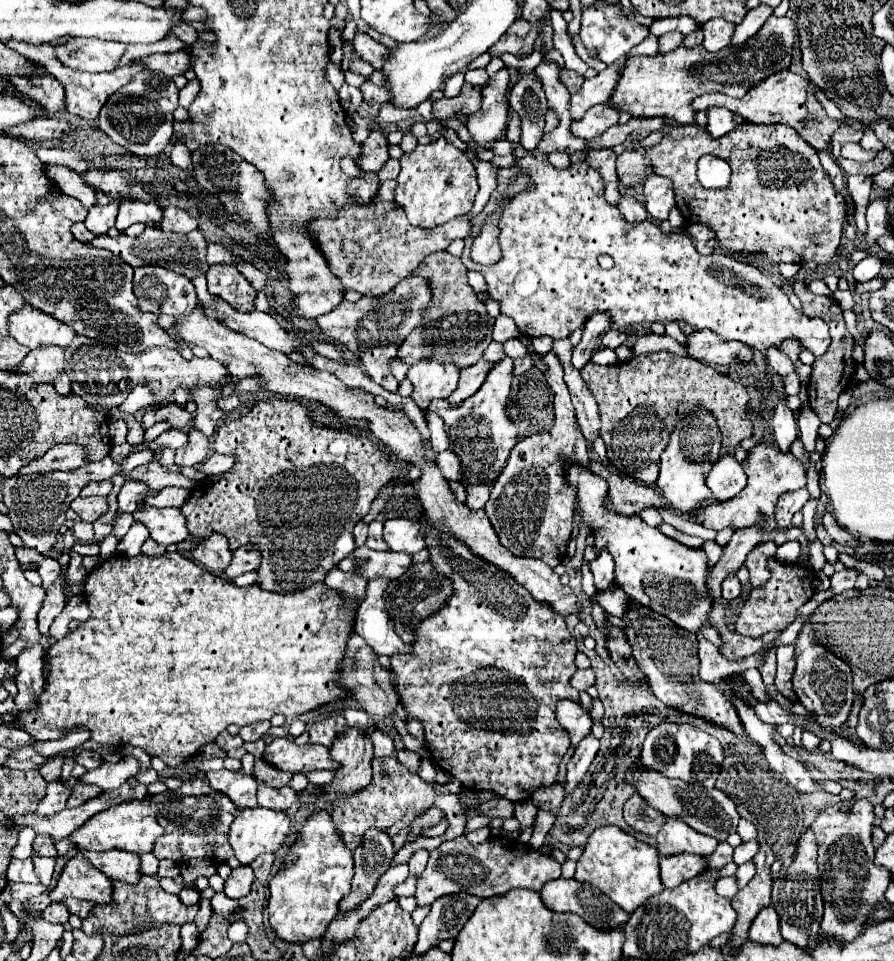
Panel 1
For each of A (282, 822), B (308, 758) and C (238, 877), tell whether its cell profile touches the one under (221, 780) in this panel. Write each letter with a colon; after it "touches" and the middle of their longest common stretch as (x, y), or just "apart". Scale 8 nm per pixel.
A: touches (247, 807)
B: apart
C: apart

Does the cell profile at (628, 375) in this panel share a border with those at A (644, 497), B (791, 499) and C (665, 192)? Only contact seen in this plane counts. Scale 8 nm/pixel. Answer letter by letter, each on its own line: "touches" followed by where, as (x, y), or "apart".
A: touches (622, 475)
B: apart
C: apart

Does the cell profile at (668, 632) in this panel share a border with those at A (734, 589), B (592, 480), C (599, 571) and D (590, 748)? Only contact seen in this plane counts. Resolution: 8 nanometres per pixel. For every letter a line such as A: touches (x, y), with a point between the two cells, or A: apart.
A: apart
B: touches (664, 616)
C: apart
D: apart

